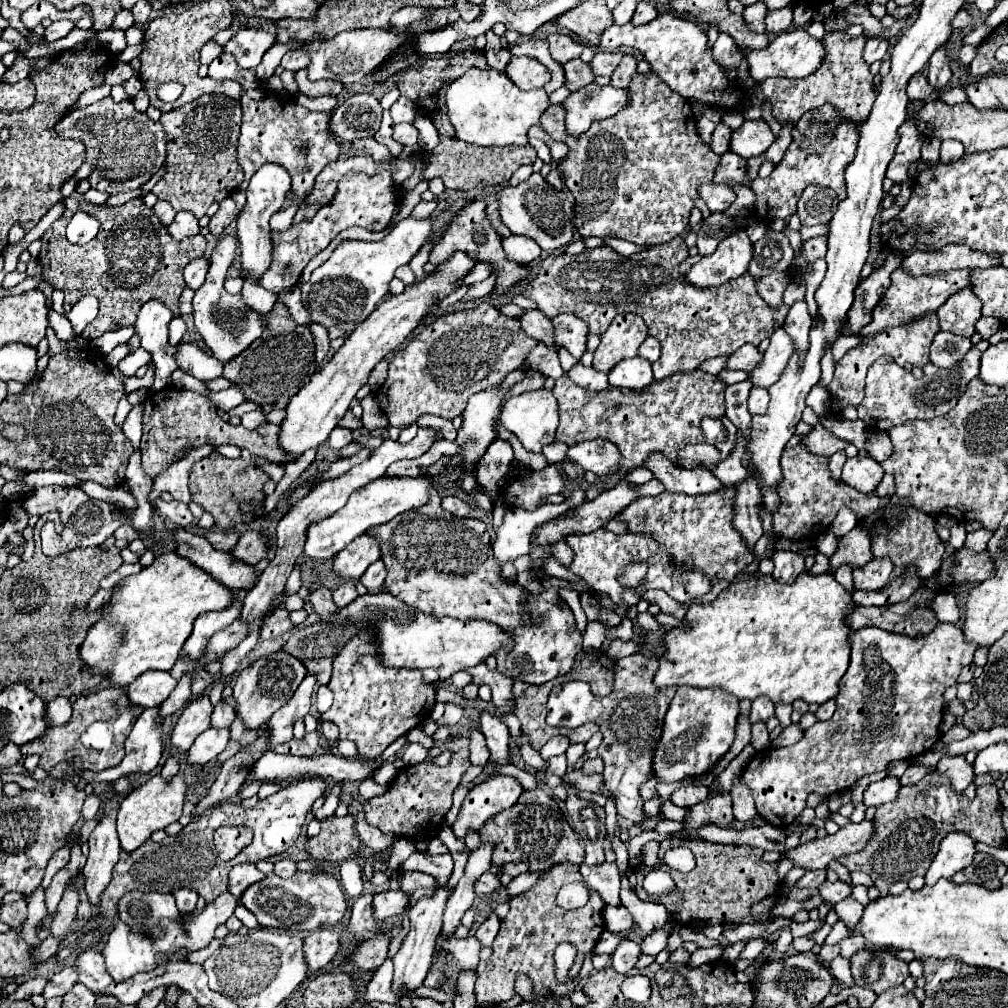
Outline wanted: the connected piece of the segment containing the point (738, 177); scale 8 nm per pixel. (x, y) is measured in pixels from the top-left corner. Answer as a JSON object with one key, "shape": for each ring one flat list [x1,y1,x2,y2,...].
{"shape":[[725,152,719,160,719,166,715,170,715,178,713,182,715,184,727,184,727,186,735,186,739,182,747,184,749,186,749,180,745,176,745,158,739,158,737,154,731,154,731,152]]}

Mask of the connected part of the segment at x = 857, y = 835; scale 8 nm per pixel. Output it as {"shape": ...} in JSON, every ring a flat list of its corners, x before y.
{"shape":[[863,820,859,824,849,822,847,826,839,828,839,832,833,836,825,836,823,840,815,838,811,842,787,850,781,856,781,860,791,860,793,866,799,866,803,870,821,870,827,868,831,860,837,860,843,854,863,850,871,834,873,834,873,822,869,820]]}

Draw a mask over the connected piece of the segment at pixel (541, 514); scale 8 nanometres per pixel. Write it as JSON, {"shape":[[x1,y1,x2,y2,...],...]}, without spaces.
{"shape":[[575,490,565,504,545,504,535,512,527,512,527,510,507,510,505,512,505,520,503,526,497,532,497,540,493,542,493,554,495,560,499,564,511,562,523,554,529,552,529,540,531,540,531,532,535,530,537,524,555,518,557,514,563,514,565,510,569,510,571,506,579,504,585,498,583,490]]}

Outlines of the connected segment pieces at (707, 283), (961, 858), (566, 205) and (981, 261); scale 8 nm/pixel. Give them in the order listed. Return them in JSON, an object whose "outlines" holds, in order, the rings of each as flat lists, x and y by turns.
{"outlines":[[[745,230,731,234,731,238,725,238,719,242,717,250,709,256,703,256,697,264,689,268,685,274,687,282,699,288,715,288,727,284,731,278,739,278,747,272,747,266,751,262,753,244]],[[951,832,943,838,941,848,931,862,927,874,925,874,925,884,935,884,939,878,951,880,961,868,965,868,975,854,975,840,961,832]],[[537,172,531,174,529,180,521,182,519,186,497,186,497,202,499,202,499,214,505,222,505,226,511,230,511,234,523,234,523,236,529,236,533,238,543,250,557,250,557,248,563,248,571,242,573,238,573,222,571,222,571,200,569,196,559,190,555,192,553,186,549,186,545,182,545,178]],[[943,246,935,252,915,252,903,258,901,266,911,276,927,276,937,272,951,272,959,268,991,268,999,264,997,254,977,252,969,246]]]}

